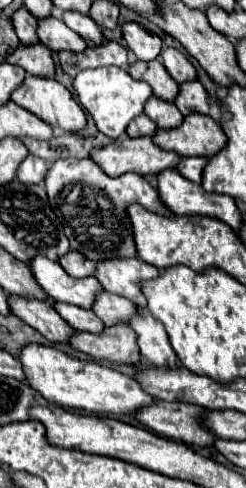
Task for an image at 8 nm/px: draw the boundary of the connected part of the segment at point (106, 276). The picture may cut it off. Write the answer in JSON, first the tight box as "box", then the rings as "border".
{"box":[95,257,159,305],"border":[[[139,257],[103,259],[103,261],[97,261],[97,269],[95,269],[95,279],[99,279],[105,291],[123,295],[135,305],[145,305],[139,281],[145,281],[157,275],[159,275],[159,269],[141,261]]]}

